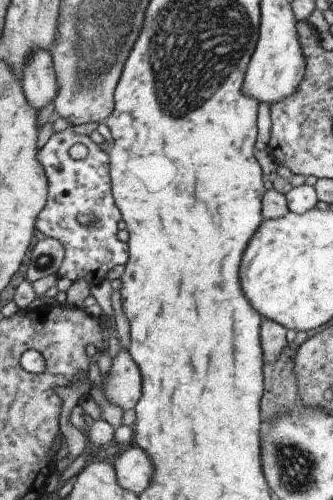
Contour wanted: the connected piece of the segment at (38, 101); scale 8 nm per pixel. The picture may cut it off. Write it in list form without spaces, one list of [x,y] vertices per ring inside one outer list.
[[[49,50],[33,53],[21,73],[24,98],[28,106],[38,112],[57,93]]]

